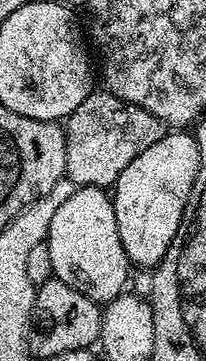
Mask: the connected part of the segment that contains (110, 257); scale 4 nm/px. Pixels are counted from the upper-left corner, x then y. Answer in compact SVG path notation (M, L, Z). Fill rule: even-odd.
M80 186L67 193L62 206L54 210L54 218L50 218L46 243L50 250L53 277L66 282L66 286L74 286L78 294L86 294L86 298L103 306L127 289L124 287L128 284L130 261L128 255L124 253L122 238L118 238L118 222L114 214L112 196L105 189Z

